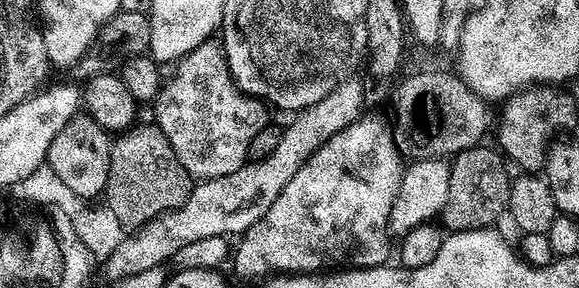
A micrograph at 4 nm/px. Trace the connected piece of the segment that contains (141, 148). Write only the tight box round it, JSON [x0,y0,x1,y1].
[103,124,192,229]

